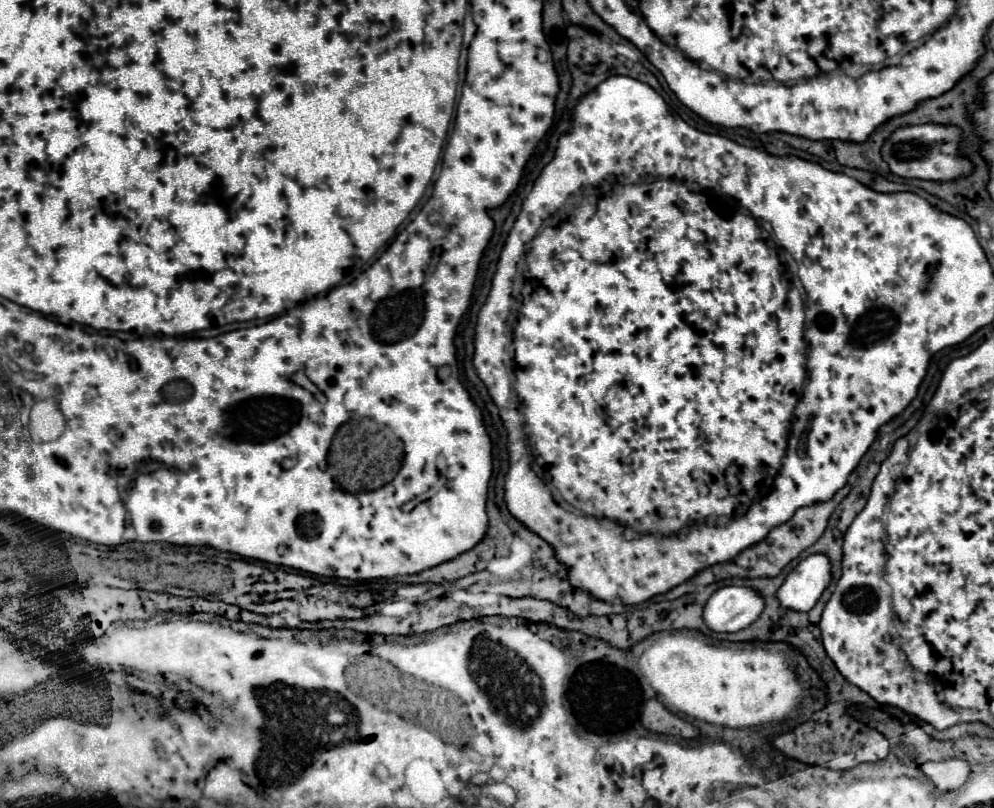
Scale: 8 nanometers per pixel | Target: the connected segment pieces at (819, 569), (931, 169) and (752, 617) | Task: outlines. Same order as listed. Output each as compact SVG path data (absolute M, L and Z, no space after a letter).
M816 553L802 559L784 579L776 591L776 599L782 609L810 611L820 599L822 591L830 585L830 561L826 555Z
M908 125L896 129L882 145L880 155L888 163L890 171L904 179L930 179L930 181L948 181L958 179L960 175L968 175L972 171L972 163L958 155L958 143L962 139L962 131L958 127L944 125Z
M728 585L718 589L708 599L702 611L702 619L706 627L714 633L736 633L752 625L760 617L762 609L764 599L758 591Z

